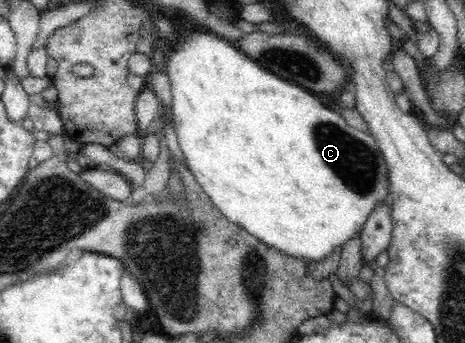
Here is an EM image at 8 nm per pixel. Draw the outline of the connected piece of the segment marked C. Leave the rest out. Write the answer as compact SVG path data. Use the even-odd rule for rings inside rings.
M202 31L186 33L184 37L180 37L172 45L172 51L168 55L166 75L172 83L172 118L170 120L174 119L178 143L188 159L189 172L193 174L208 197L215 202L215 206L223 213L224 217L230 218L236 225L242 225L248 234L260 239L260 242L267 243L268 246L272 246L276 250L292 254L304 263L310 263L310 261L318 263L322 257L326 259L334 249L346 246L346 243L351 241L353 236L361 234L362 227L368 221L372 209L376 209L378 203L386 201L389 172L375 139L367 133L350 127L342 116L332 112L325 103L316 99L314 92L280 79L271 71L246 57L242 51L236 51L236 47L230 41L224 41L214 33L202 33Z

